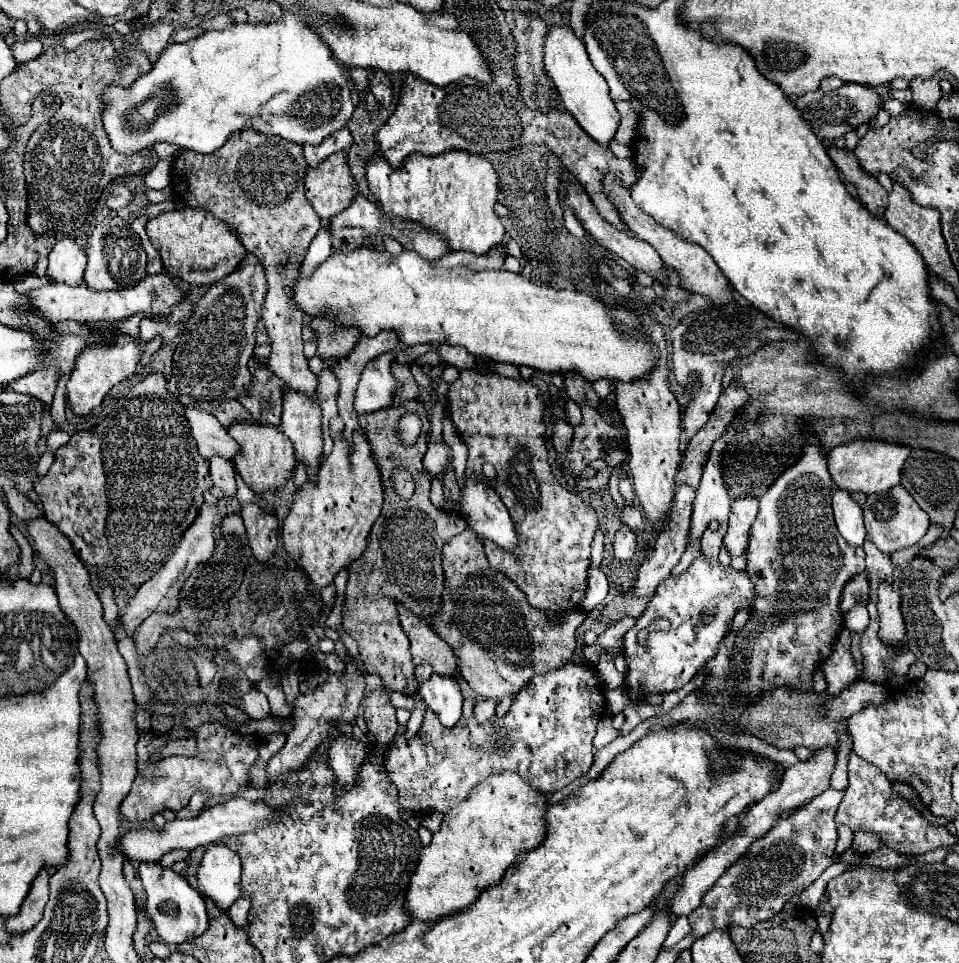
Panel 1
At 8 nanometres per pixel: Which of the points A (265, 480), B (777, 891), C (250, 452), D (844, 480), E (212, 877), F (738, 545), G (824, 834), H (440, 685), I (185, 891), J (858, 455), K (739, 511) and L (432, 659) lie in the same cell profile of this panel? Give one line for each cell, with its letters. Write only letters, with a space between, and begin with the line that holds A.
A C
B G
D J
E
F K
H
I
L

